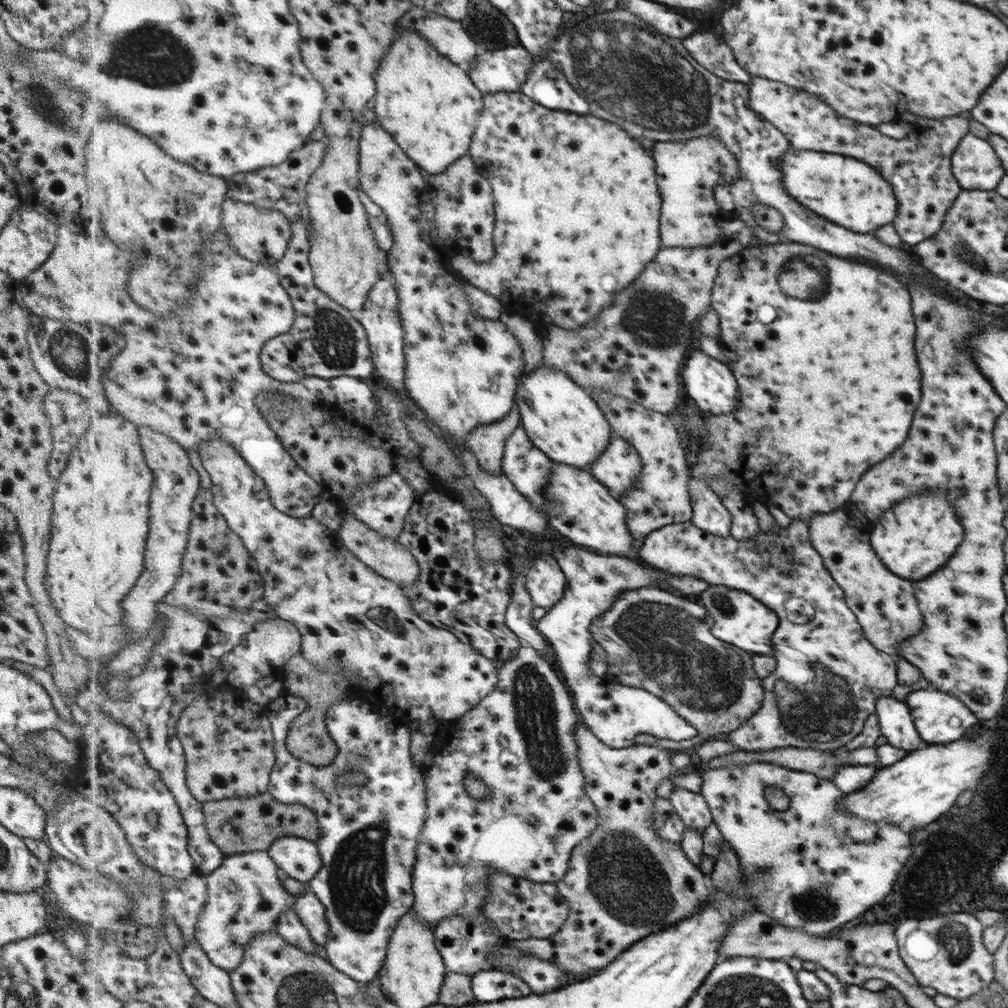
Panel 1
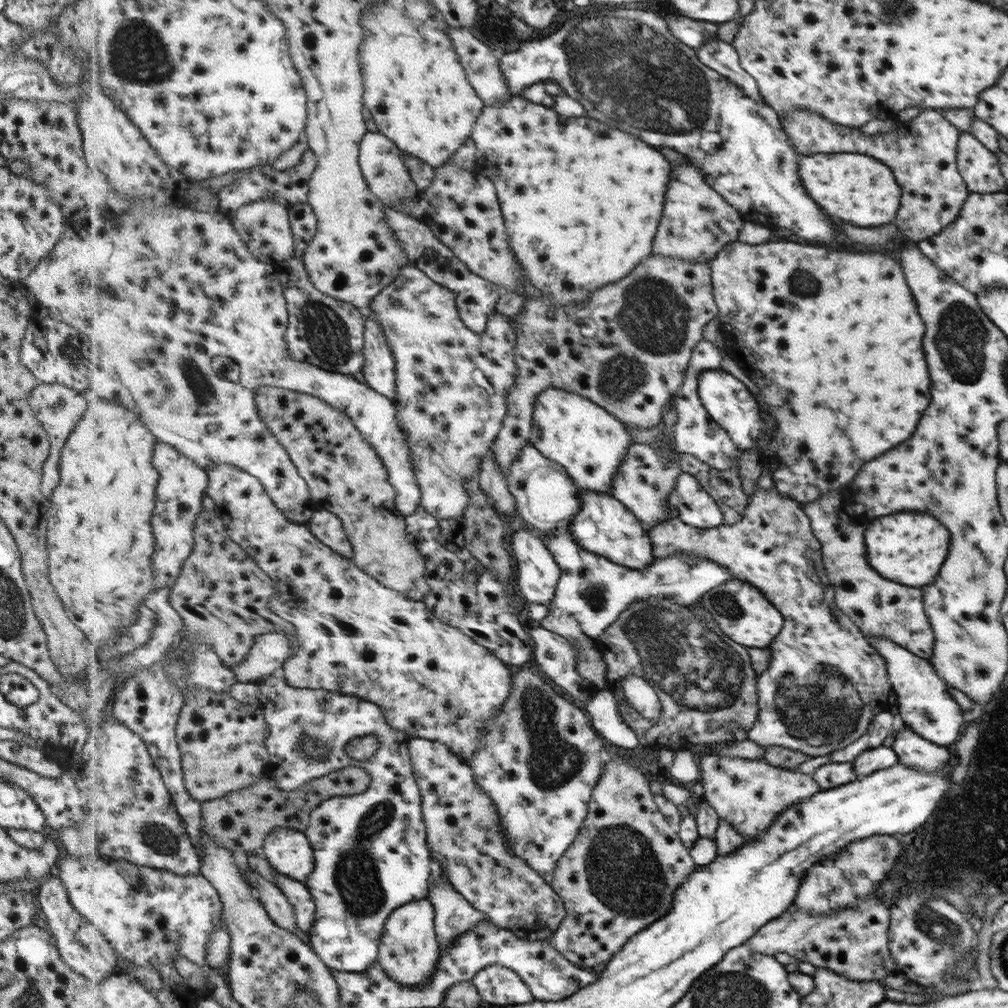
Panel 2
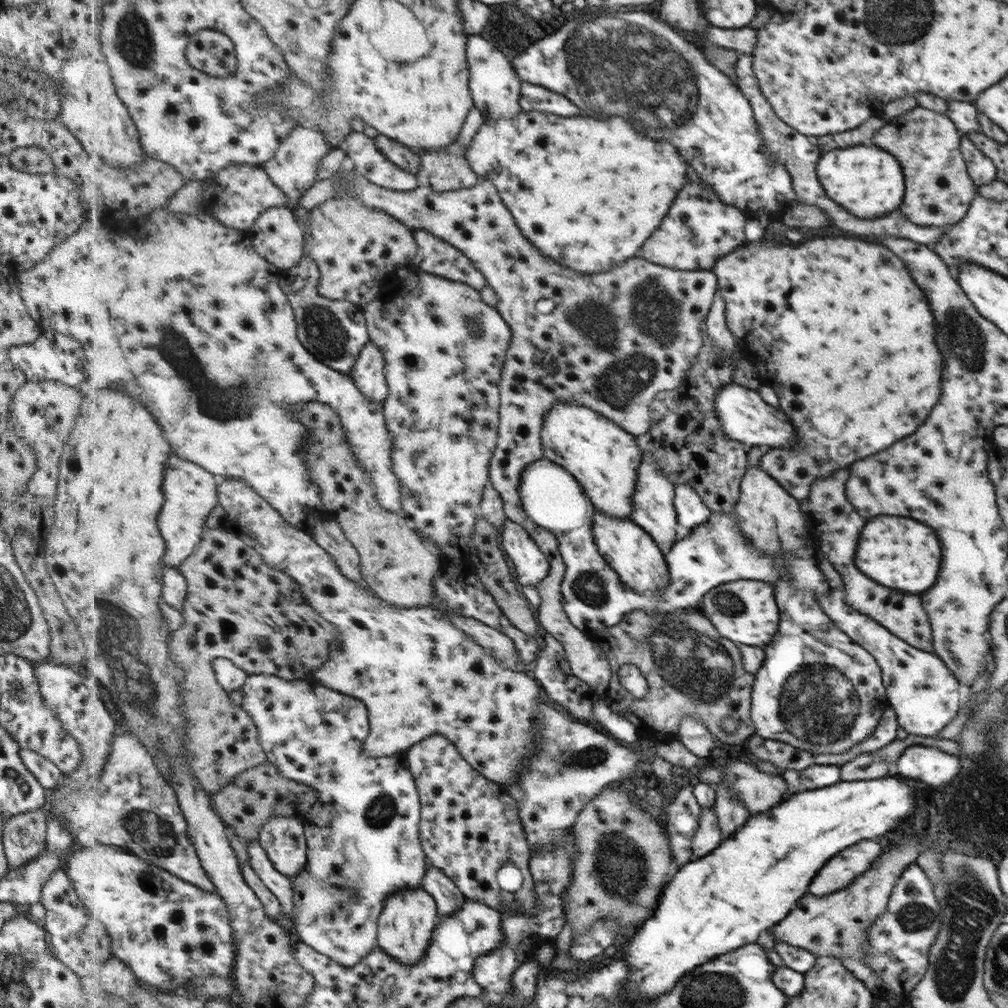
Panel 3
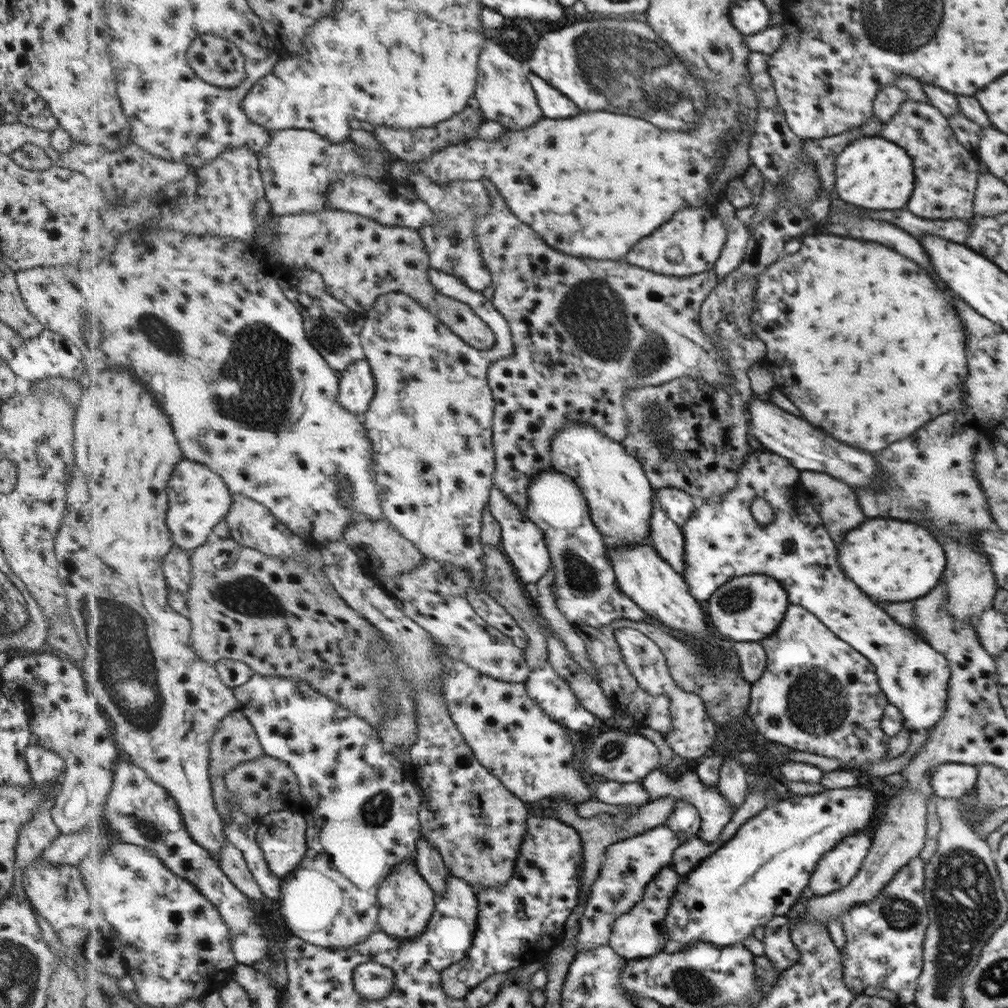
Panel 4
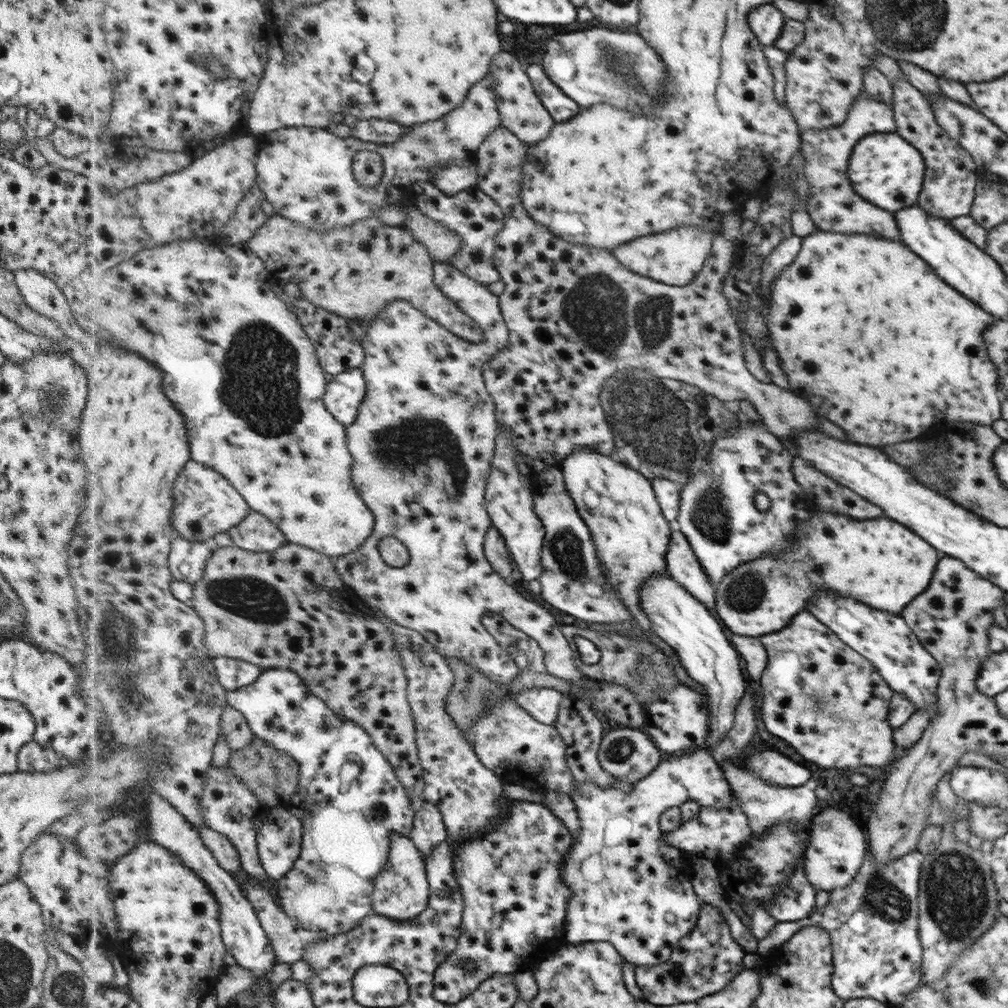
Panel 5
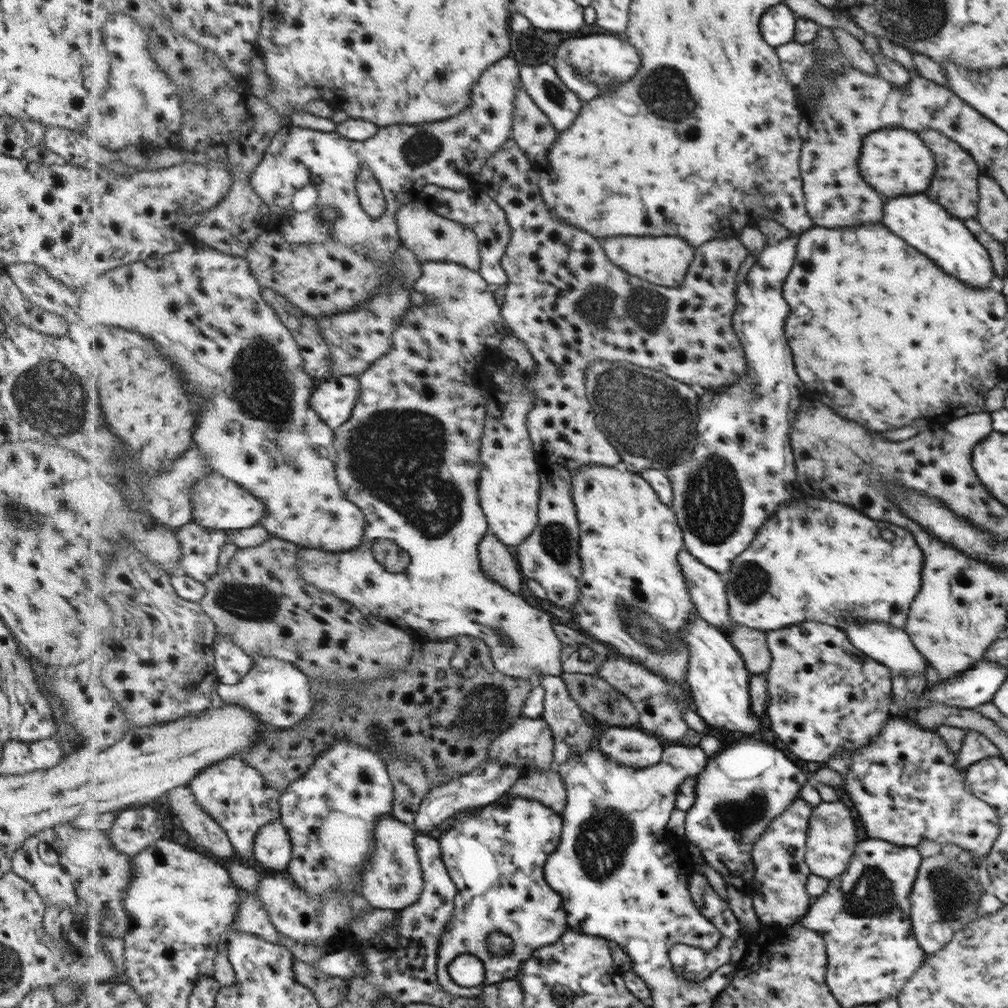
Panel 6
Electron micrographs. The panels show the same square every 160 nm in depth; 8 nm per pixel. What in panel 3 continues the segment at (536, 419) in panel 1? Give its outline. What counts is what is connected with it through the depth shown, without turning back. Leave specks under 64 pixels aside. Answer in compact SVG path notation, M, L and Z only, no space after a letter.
M560 402L545 418L541 430L544 457L576 476L598 512L632 519L633 497L637 493L639 468L644 456L637 438L600 412L581 404Z

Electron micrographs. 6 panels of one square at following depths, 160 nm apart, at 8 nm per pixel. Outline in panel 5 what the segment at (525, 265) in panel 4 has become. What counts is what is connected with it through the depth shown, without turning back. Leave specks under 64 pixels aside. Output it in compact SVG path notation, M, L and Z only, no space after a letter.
M502 125L482 144L476 162L473 162L473 185L494 198L506 216L505 226L496 238L494 263L505 284L500 294L500 307L510 330L510 341L506 352L488 362L484 379L496 401L499 426L507 428L511 425L514 430L511 438L517 448L515 462L525 480L530 482L529 488L534 489L538 476L544 470L561 466L569 455L579 449L591 447L597 449L597 453L609 457L615 455L616 438L600 396L609 378L629 368L639 368L664 379L680 380L728 404L748 400L759 414L761 424L781 442L803 430L817 429L819 416L811 403L773 383L759 382L745 366L740 326L724 293L724 282L736 260L738 244L725 235L717 234L700 274L687 286L673 286L629 270L609 249L563 240L545 225L533 220L522 201L520 192L529 147L516 133Z

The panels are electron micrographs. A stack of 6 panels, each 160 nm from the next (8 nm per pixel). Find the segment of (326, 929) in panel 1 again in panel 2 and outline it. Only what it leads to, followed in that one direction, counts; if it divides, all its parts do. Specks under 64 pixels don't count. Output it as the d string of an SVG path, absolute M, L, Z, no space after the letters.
M274 869L274 875L276 884L288 896L289 903L293 905L299 929L309 934L311 927L315 924L316 905L307 884L280 873L277 869Z

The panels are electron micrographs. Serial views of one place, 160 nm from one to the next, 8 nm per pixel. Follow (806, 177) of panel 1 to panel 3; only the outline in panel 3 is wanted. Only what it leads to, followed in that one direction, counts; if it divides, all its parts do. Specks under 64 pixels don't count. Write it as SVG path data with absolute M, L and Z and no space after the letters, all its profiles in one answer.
M867 143L822 152L815 172L825 194L857 218L877 218L897 210L904 195L900 162L885 149Z

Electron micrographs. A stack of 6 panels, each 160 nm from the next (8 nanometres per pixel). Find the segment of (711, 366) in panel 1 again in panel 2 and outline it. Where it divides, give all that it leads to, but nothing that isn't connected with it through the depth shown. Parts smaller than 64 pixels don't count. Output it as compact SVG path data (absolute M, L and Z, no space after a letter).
M719 368L713 370L704 370L699 377L699 394L705 408L711 413L711 416L727 430L729 436L733 438L733 443L739 447L742 452L756 447L755 442L763 429L761 412L758 404L739 378L735 378L733 374L723 371Z

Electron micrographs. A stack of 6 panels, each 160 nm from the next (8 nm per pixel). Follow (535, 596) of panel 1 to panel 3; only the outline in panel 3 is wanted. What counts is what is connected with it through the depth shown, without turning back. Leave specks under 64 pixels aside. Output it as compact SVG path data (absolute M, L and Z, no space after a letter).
M507 517L502 530L502 546L513 562L518 582L537 586L551 572L551 563L528 530Z

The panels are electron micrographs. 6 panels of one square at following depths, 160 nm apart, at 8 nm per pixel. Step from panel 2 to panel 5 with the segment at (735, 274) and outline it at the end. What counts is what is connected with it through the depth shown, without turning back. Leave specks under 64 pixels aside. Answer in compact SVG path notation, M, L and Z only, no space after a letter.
M819 230L804 236L803 242L800 243L799 254L796 255L794 262L788 264L788 266L781 270L772 280L772 284L770 284L770 310L768 310L768 314L765 316L768 336L771 338L771 344L774 346L782 369L786 372L786 377L788 378L788 390L800 396L802 399L807 400L808 403L811 403L818 416L824 416L829 422L840 428L847 440L851 440L857 445L867 445L875 448L913 440L922 435L923 432L929 430L932 425L941 422L952 423L959 419L960 421L975 421L975 424L979 424L979 426L989 427L996 423L997 418L1000 417L1001 408L1001 397L996 384L996 380L998 380L999 377L999 370L997 370L996 365L994 365L991 358L989 358L988 352L984 347L984 340L982 339L982 332L996 321L995 317L985 312L977 303L969 300L960 292L957 292L956 289L949 286L944 280L941 280L931 268L927 268L927 264L925 264L921 258L917 258L913 252L909 252L909 250L903 246L903 243L899 244L899 242L893 242L893 240L877 240L877 238L871 238L871 236L865 236L865 234L853 234L853 236L849 236L849 234L837 234L837 232Z

